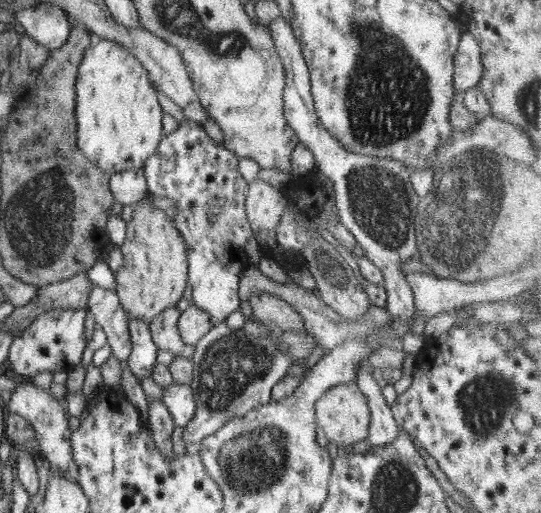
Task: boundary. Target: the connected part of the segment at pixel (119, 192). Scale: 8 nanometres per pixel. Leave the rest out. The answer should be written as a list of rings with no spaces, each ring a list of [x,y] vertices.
[[[130,169],[111,175],[109,188],[113,199],[125,205],[138,204],[147,193],[147,182],[143,169]]]

